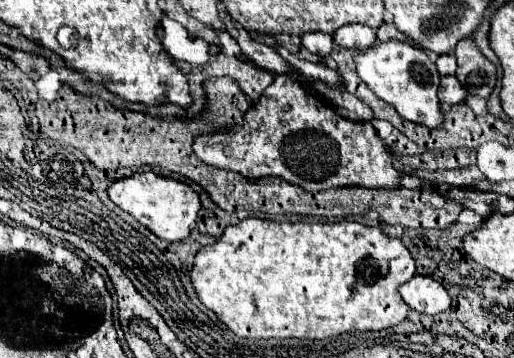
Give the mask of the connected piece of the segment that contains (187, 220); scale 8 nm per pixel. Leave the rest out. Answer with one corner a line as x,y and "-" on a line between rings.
153,171
135,173
131,177
115,181
109,187
109,197
116,206
131,214
140,224
165,241
187,239
195,229
197,215
201,209
199,195
187,183
175,181
171,177
161,177

